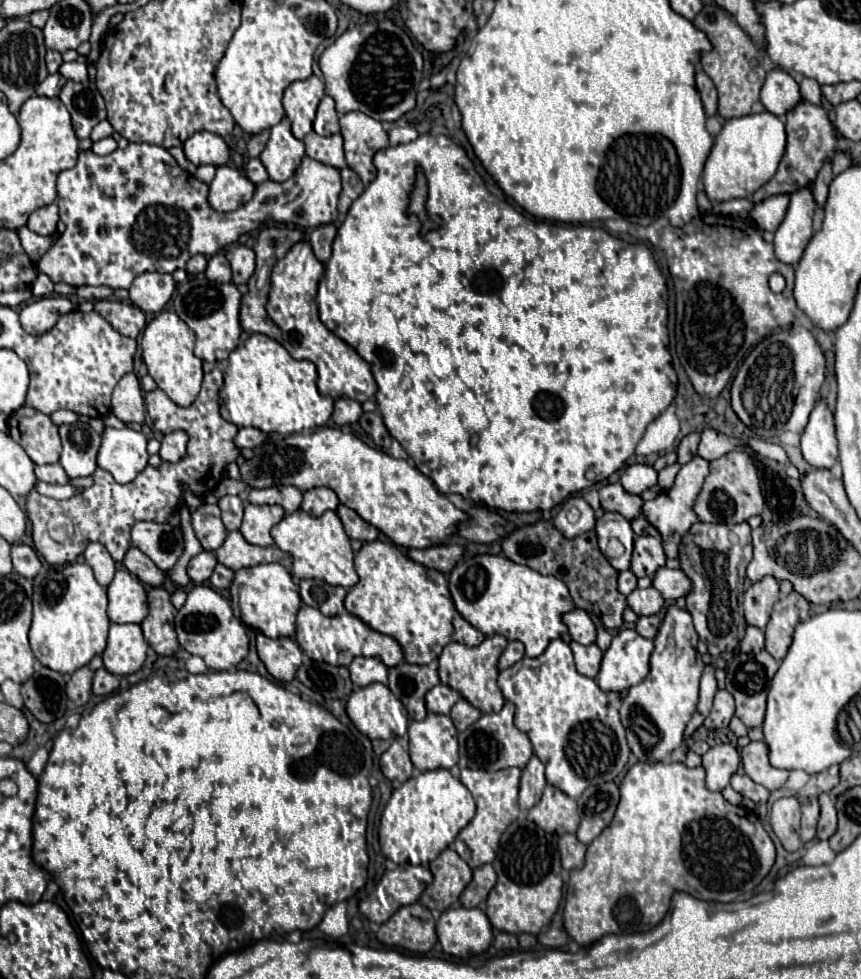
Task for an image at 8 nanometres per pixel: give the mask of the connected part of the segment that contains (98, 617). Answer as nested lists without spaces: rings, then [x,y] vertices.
[[[87,563],[41,569],[33,579],[33,623],[29,645],[35,657],[57,673],[75,673],[107,647],[109,617],[106,588],[95,581]]]

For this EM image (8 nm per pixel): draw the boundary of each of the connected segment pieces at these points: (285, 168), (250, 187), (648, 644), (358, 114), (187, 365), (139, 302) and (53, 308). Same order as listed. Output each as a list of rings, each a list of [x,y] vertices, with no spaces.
[[[287,117],[271,129],[271,139],[259,157],[269,173],[269,179],[275,181],[289,179],[299,167],[305,157],[305,145],[291,133],[291,123]]]
[[[219,165],[209,185],[209,203],[215,211],[235,211],[255,193],[255,185],[229,165]]]
[[[635,629],[619,631],[603,653],[597,685],[603,691],[623,691],[639,683],[649,671],[653,641],[643,639]]]
[[[351,111],[341,115],[339,119],[345,159],[347,165],[361,177],[365,185],[375,179],[375,165],[373,155],[389,145],[387,131],[381,127],[379,121],[371,119],[363,111]]]
[[[161,311],[161,315],[157,315],[145,327],[141,339],[143,361],[149,369],[149,375],[155,379],[157,387],[181,407],[189,407],[195,401],[195,395],[199,395],[199,387],[203,381],[201,359],[193,355],[193,343],[195,333],[173,311]]]
[[[143,273],[133,279],[131,301],[145,313],[159,313],[171,299],[175,281],[167,273]]]
[[[61,295],[41,297],[29,305],[25,305],[19,313],[19,321],[29,335],[43,335],[47,333],[63,313],[73,309],[71,301]]]

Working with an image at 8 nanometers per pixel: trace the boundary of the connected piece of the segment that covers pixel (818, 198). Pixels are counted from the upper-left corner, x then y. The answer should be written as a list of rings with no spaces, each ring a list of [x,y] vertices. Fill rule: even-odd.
[[[827,161],[827,163],[823,165],[823,169],[819,171],[819,175],[817,175],[813,187],[811,187],[813,199],[815,199],[815,203],[817,203],[819,207],[823,207],[825,201],[827,201],[827,193],[829,193],[829,183],[831,183],[831,179],[833,179],[833,173],[831,173],[831,161]]]

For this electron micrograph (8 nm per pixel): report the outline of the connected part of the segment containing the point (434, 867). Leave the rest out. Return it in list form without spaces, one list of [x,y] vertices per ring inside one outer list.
[[[445,849],[429,863],[433,883],[423,891],[421,903],[431,911],[445,911],[459,901],[459,895],[471,881],[471,867],[453,851]]]

